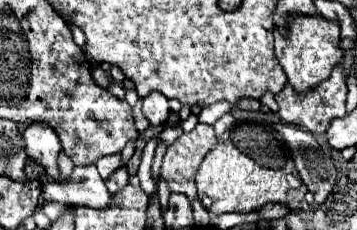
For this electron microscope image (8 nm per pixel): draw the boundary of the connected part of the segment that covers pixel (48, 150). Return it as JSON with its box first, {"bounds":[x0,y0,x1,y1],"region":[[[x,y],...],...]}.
{"bounds":[23,122,65,182],"region":[[[31,122],[23,130],[23,140],[25,140],[27,156],[31,160],[37,160],[45,168],[45,174],[49,178],[65,182],[57,170],[57,154],[61,150],[61,142],[57,138],[57,132],[49,124]]]}

